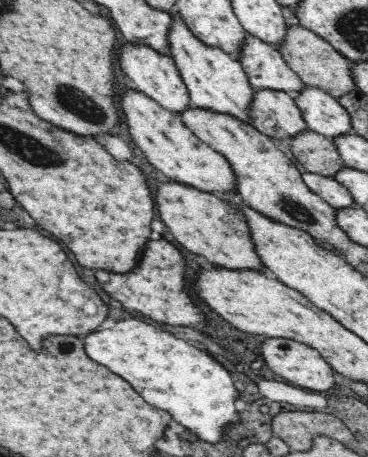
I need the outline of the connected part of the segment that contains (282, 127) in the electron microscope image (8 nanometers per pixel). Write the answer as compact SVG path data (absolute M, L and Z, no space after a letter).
M254 89L250 103L251 124L269 137L289 140L307 128L306 121L286 91Z

